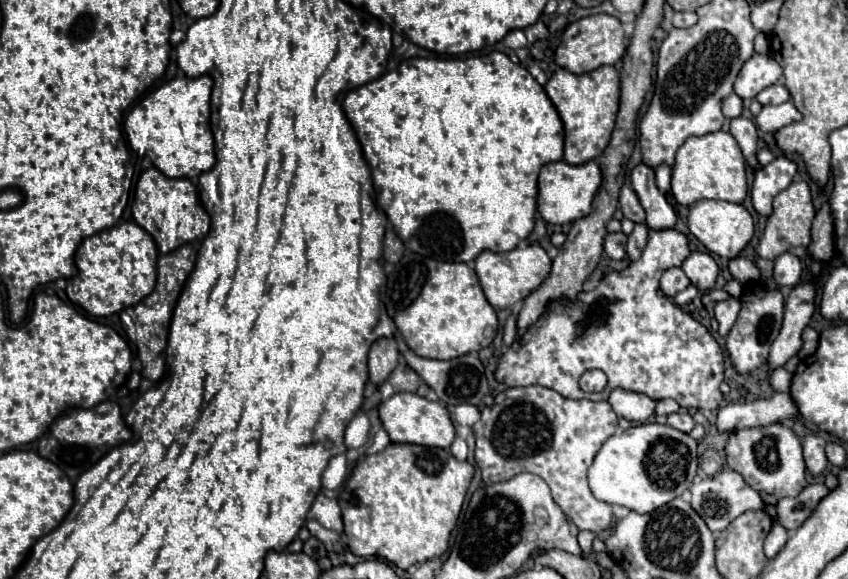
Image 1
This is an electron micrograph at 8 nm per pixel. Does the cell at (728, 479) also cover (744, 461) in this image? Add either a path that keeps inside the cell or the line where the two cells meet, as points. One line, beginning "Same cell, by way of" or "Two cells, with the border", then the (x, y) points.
Two cells, with the border (724, 466), (730, 467), (734, 472), (741, 474), (746, 484), (758, 492), (765, 505)

